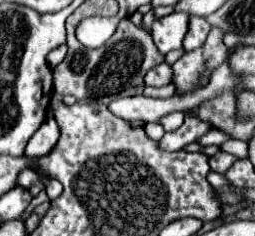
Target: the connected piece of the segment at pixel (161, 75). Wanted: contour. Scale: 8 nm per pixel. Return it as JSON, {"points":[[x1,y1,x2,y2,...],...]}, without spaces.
{"points":[[161,63,155,69,151,69,145,75,145,85,153,85,153,87,165,87,171,83,171,65]]}

